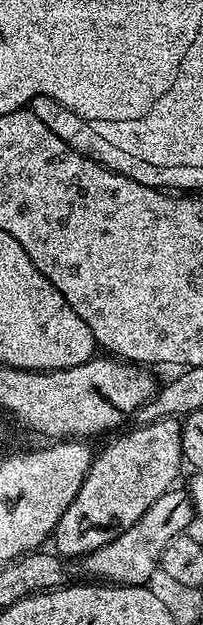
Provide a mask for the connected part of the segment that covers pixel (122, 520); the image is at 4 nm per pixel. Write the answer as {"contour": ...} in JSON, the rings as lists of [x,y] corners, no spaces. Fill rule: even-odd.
{"contour":[[[175,418],[158,420],[152,424],[139,424],[132,432],[115,440],[103,453],[91,461],[91,468],[83,480],[81,490],[75,495],[75,501],[61,514],[53,533],[54,551],[60,557],[88,556],[93,550],[113,542],[161,494],[172,491],[175,479],[179,476],[179,467],[184,467],[180,421]]]}

